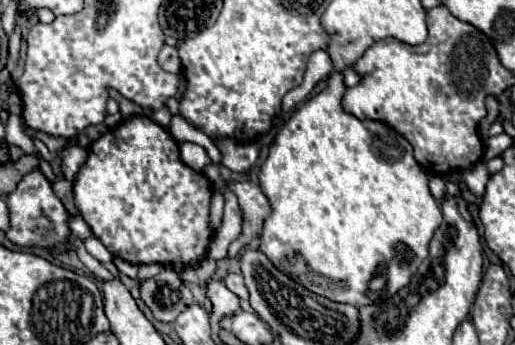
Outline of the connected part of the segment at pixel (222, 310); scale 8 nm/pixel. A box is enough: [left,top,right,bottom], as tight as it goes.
[207,280,239,322]

